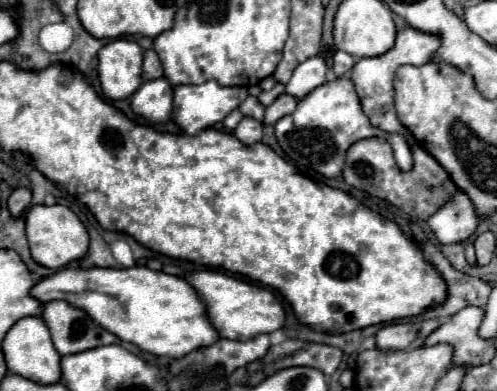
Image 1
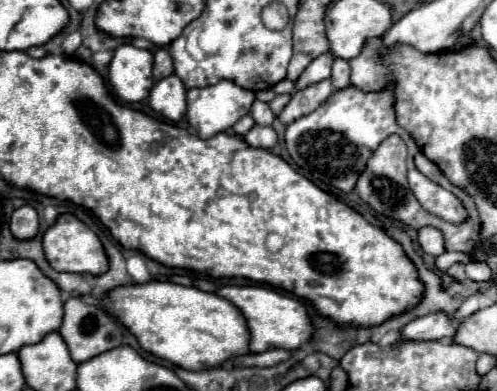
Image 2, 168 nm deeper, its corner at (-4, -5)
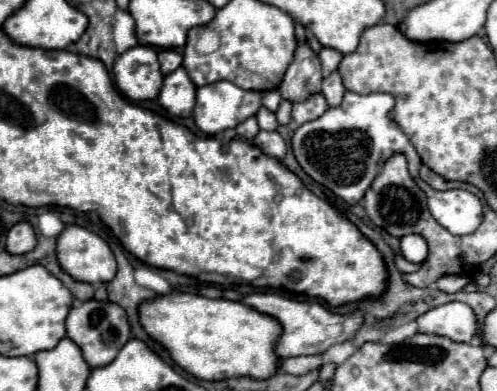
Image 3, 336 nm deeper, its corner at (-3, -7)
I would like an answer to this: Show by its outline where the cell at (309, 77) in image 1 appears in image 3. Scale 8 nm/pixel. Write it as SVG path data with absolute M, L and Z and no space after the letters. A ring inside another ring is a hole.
M324 47L324 49L318 53L318 59L320 59L320 65L322 65L322 75L328 77L332 71L338 69L338 63L342 61L342 55L340 55L338 51L334 51L334 49L326 49L326 47Z

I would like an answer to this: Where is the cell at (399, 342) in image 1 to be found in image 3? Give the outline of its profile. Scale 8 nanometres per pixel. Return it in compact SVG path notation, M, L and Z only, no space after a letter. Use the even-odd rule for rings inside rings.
M446 303L426 311L416 319L418 333L428 335L442 335L452 341L468 343L476 333L476 315L466 303Z

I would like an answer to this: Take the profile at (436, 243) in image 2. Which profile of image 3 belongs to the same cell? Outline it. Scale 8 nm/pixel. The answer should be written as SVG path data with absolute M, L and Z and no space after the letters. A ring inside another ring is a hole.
M406 235L400 243L402 255L412 263L422 263L428 257L428 243L422 235Z

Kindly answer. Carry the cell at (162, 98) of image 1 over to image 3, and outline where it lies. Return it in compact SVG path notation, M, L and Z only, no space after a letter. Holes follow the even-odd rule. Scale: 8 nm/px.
M178 67L172 71L172 75L164 77L164 87L160 89L158 101L172 117L190 117L196 101L196 87L192 85L184 67Z

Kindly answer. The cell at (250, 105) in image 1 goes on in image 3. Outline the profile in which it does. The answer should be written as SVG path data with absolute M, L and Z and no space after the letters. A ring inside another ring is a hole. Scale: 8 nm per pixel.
M260 107L260 111L256 113L256 121L258 121L260 129L264 129L264 131L276 131L276 127L278 127L274 113L268 111L266 107Z

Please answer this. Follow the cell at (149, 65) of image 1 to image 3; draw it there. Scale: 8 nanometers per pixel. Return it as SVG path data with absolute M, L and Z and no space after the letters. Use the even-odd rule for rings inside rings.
M162 49L158 53L158 59L160 59L160 69L164 71L164 75L176 71L176 67L180 67L180 63L182 63L182 55L174 49Z

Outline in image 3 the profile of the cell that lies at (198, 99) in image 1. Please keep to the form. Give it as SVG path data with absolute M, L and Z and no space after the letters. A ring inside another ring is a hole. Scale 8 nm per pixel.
M216 81L196 89L194 121L206 135L216 135L256 115L260 105L260 91L246 91L230 81Z

